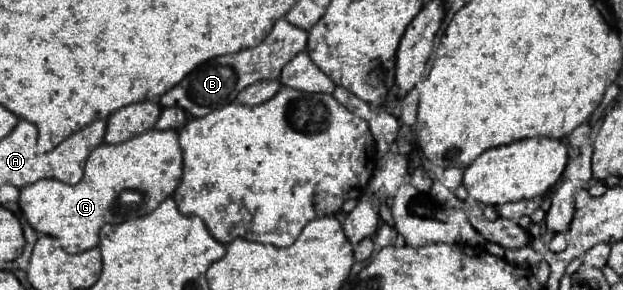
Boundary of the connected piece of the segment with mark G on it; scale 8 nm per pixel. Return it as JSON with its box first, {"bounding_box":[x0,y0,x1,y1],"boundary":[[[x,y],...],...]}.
{"bounding_box":[17,129,181,253],"boundary":[[[147,129],[117,145],[97,145],[85,161],[83,179],[75,185],[39,179],[23,187],[17,205],[35,231],[57,237],[67,253],[79,253],[97,245],[103,223],[123,223],[153,211],[173,193],[179,177],[181,147],[177,133]]]}

